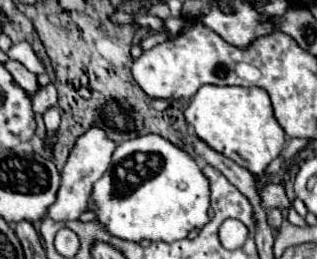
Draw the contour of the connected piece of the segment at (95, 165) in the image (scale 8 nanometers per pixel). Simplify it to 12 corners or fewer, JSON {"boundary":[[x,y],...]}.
{"boundary":[[91,125],[61,171],[53,221],[87,211],[117,143]]}

